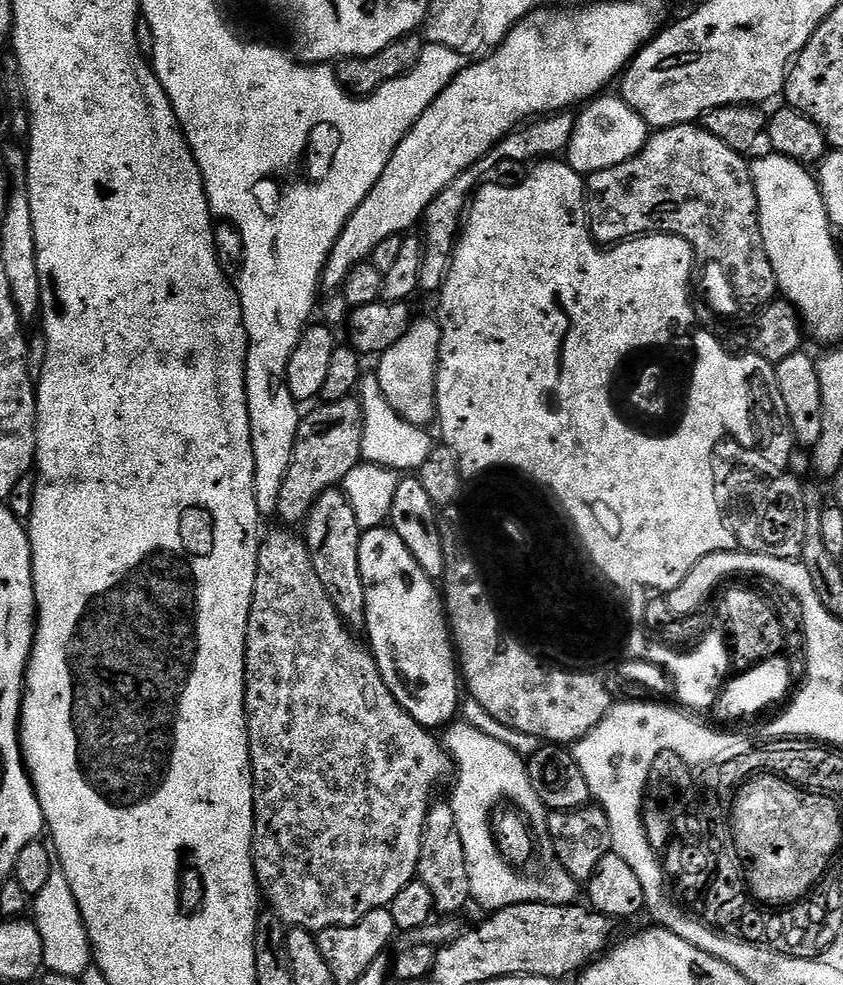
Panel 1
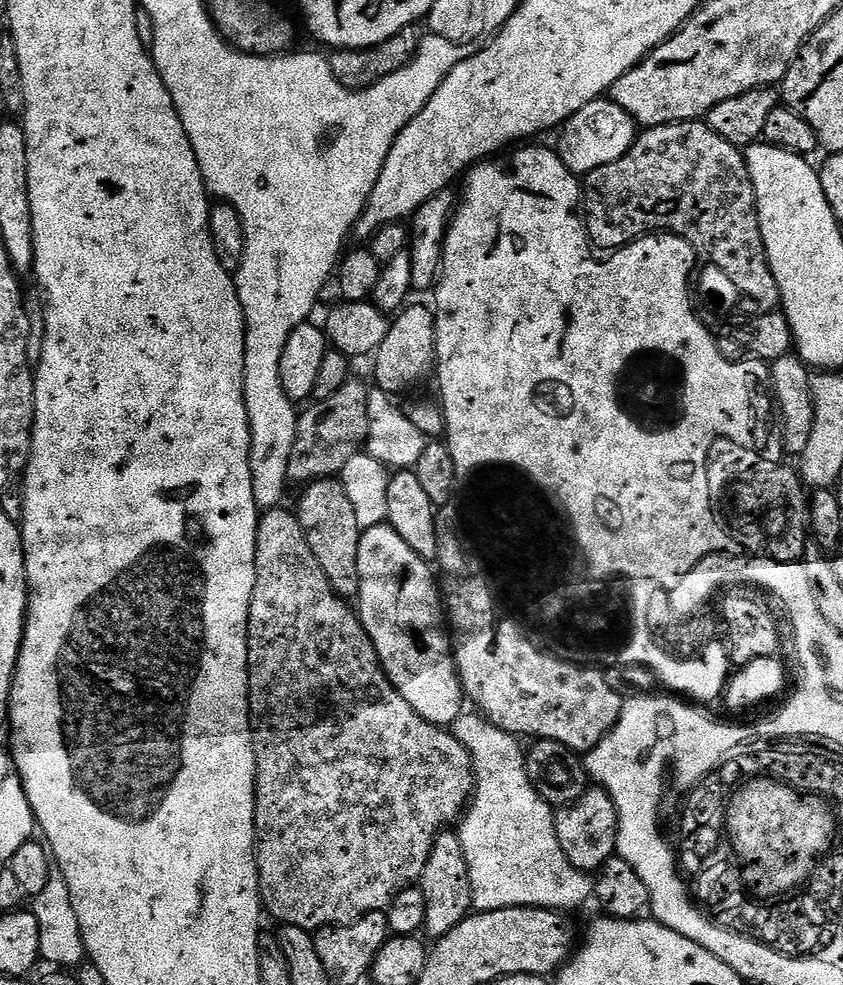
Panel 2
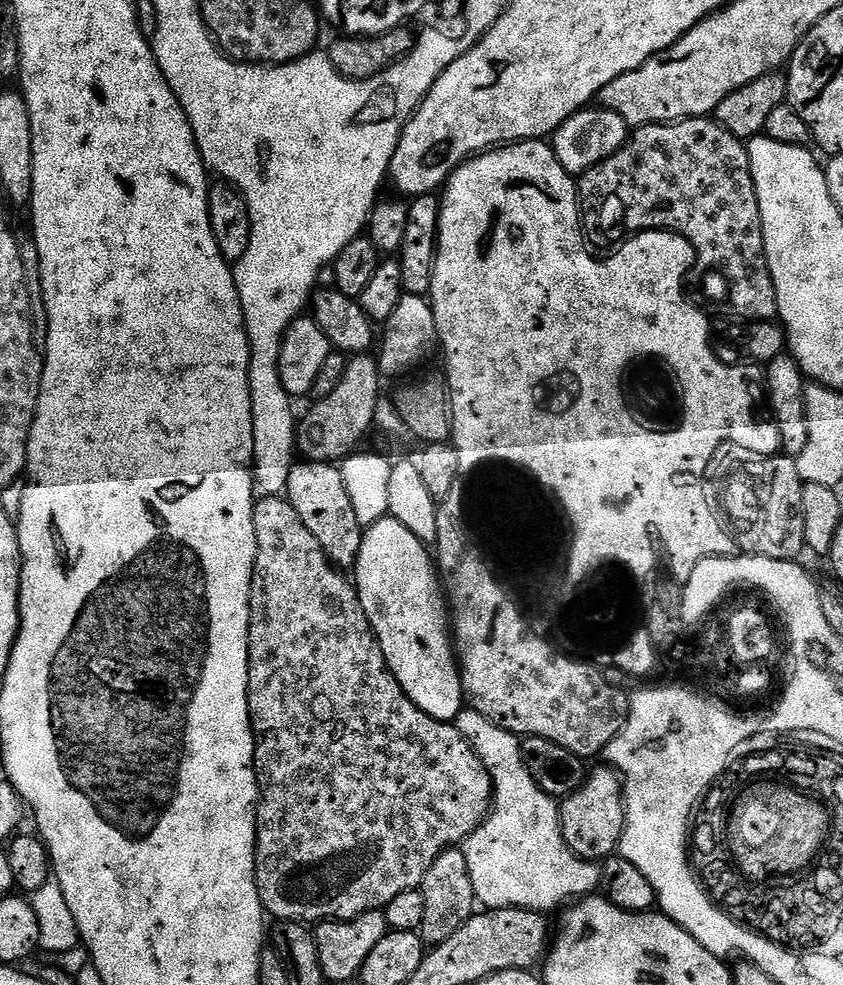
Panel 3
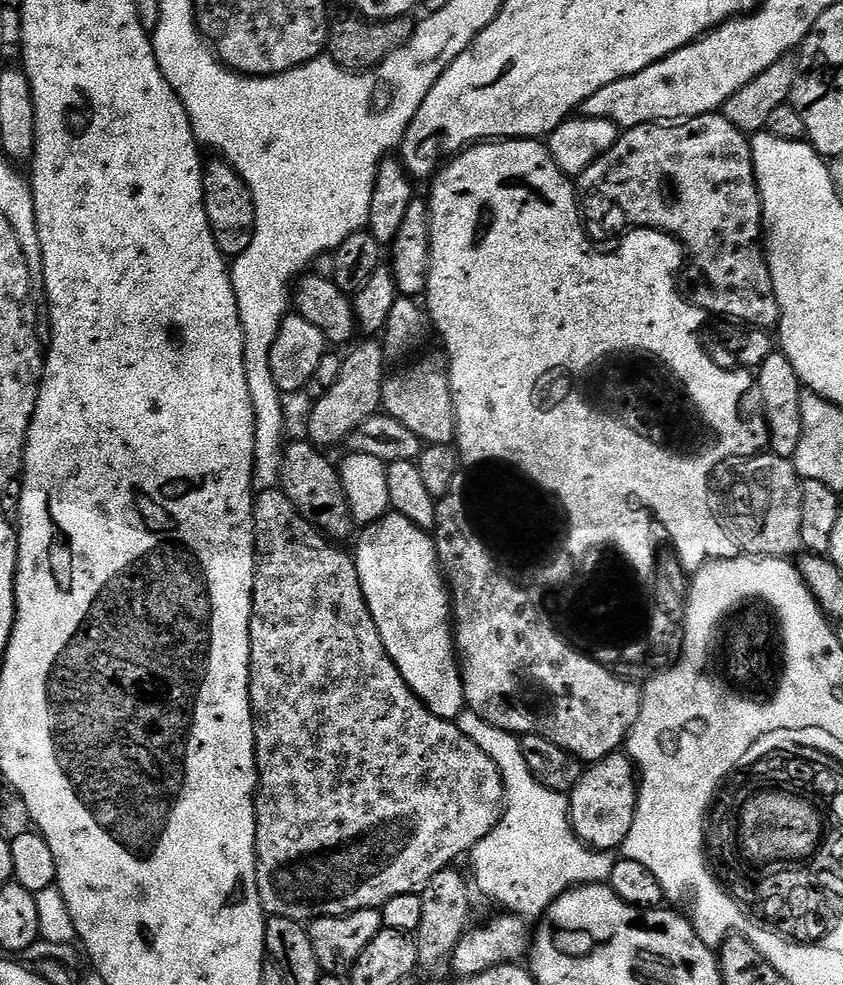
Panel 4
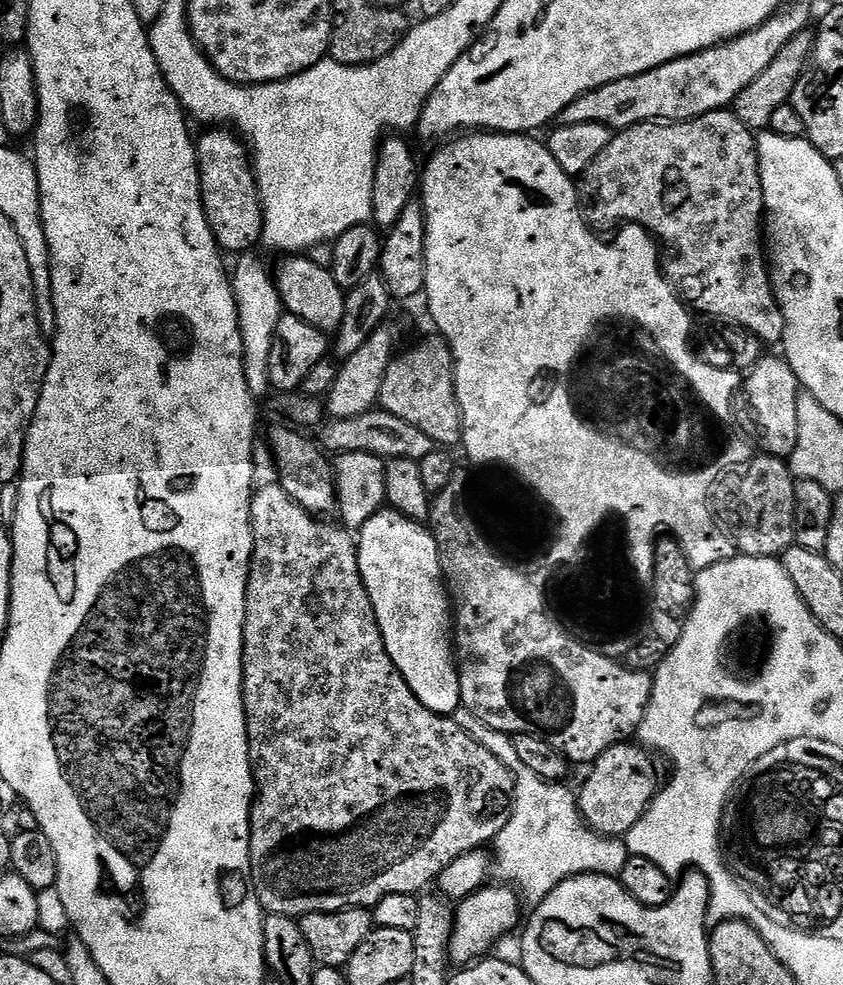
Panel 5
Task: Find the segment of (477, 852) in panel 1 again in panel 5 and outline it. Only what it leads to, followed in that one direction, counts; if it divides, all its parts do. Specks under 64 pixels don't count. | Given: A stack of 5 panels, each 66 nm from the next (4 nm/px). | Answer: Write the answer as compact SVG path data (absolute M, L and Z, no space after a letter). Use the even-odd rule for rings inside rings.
M457 708L454 719L462 730L466 730L466 734L470 734L470 738L474 738L474 742L486 746L486 750L490 750L512 771L516 782L512 813L494 841L494 872L505 885L515 888L527 903L529 900L529 905L535 906L571 876L593 872L599 876L619 877L630 855L627 843L615 836L601 836L587 827L573 789L571 792L564 788L568 786L563 783L538 778L527 766L522 766L514 750L512 736L494 730L494 726L486 726L486 722L482 722L478 714L470 714L468 708Z

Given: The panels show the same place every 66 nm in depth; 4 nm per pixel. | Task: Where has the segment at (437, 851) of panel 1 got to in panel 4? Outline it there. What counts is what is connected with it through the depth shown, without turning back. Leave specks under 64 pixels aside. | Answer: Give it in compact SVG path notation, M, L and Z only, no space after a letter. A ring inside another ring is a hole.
M453 866L438 870L438 874L434 874L434 878L430 878L430 882L426 882L426 886L418 893L422 898L422 922L418 922L414 939L416 959L423 967L425 964L428 968L436 968L443 960L445 963L469 927L468 915L472 912L474 892L466 876L464 881L464 876L458 869L459 867Z

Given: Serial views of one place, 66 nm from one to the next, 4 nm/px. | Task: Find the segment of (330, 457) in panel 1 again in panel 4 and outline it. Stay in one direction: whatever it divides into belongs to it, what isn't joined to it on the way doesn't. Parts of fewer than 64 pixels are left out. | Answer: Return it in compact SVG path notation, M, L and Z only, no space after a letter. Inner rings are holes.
M364 338L361 341L360 345L357 343L351 349L353 352L349 356L343 357L338 382L334 382L334 386L330 386L330 390L326 390L326 394L313 403L307 439L321 449L328 450L331 444L343 445L349 434L366 422L366 418L381 411L382 386L386 379L384 345L376 338Z

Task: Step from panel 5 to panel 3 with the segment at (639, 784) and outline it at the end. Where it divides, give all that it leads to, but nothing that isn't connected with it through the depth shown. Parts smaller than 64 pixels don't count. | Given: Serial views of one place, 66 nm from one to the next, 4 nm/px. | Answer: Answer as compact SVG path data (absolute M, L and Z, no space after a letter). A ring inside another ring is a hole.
M611 767L596 768L584 777L584 784L574 794L563 797L560 825L568 849L582 860L603 862L617 851L624 833L624 798L622 784Z

